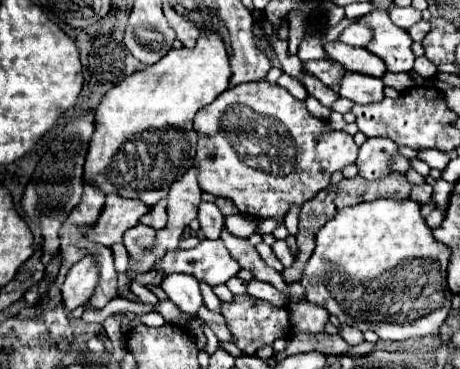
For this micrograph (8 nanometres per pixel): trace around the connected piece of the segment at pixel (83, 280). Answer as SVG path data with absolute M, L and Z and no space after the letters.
M85 257L83 261L75 263L63 285L61 285L61 297L63 297L63 305L65 309L73 311L79 305L85 305L97 285L97 265L93 261L93 257Z

